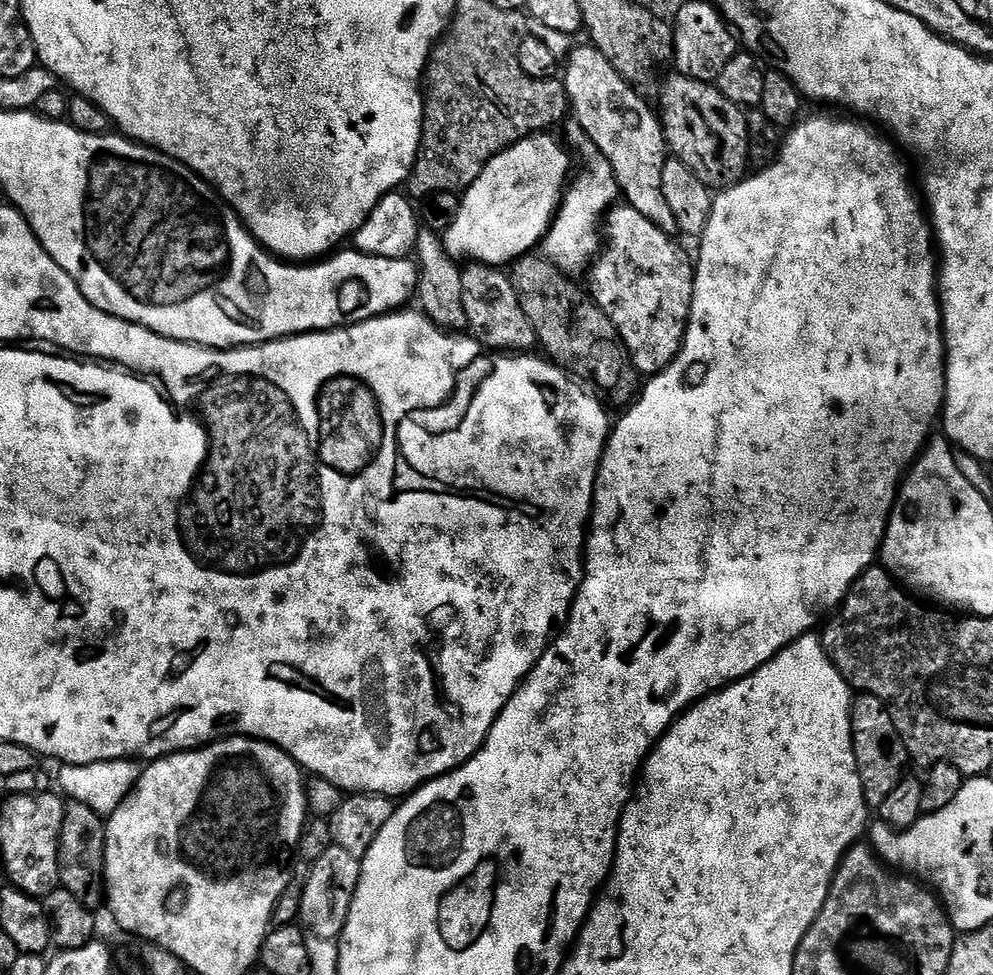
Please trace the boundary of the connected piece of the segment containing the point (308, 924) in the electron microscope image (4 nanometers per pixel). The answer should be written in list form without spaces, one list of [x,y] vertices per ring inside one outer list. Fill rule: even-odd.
[[[333,846],[318,854],[318,858],[307,865],[299,923],[311,935],[335,941],[343,937],[346,918],[350,914],[350,902],[358,890],[360,862],[354,858],[354,854]]]

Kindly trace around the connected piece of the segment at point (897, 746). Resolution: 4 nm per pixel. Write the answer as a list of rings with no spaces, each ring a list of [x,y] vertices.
[[[860,694],[852,702],[852,749],[862,778],[864,797],[869,809],[878,810],[886,800],[886,794],[896,788],[896,783],[906,772],[904,763],[910,760],[900,735],[894,730],[894,722],[886,706],[876,696]]]

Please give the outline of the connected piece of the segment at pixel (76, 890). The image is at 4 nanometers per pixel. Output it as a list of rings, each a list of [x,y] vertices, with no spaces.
[[[73,800],[65,803],[62,818],[62,834],[60,835],[60,887],[66,889],[82,906],[96,910],[106,900],[104,890],[104,847],[106,846],[105,817],[94,810],[82,806],[82,802]]]

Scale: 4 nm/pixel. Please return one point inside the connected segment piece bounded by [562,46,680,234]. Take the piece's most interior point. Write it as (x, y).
(627, 131)

